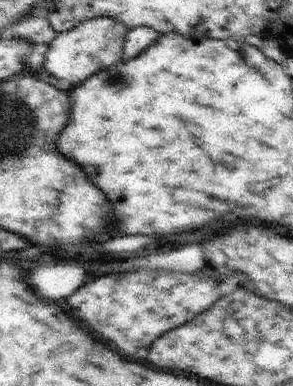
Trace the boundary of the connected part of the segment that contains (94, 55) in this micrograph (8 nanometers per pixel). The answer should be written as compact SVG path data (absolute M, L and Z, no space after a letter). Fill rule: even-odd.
M109 16L83 21L70 31L58 34L57 38L48 45L43 64L45 70L49 76L54 76L57 80L67 80L72 87L79 86L89 76L121 62L123 44L129 32L131 28L123 26L121 22Z

